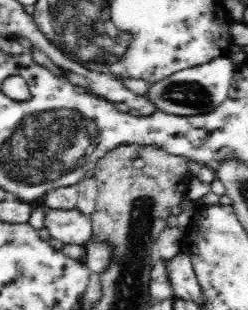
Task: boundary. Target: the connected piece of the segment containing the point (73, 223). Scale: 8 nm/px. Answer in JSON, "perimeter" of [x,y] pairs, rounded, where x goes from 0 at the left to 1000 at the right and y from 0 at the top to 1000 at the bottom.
{"perimeter":[[[177,668],[177,732],[202,758],[274,787],[327,794],[371,761],[371,703],[335,690],[319,674],[214,677]]]}

